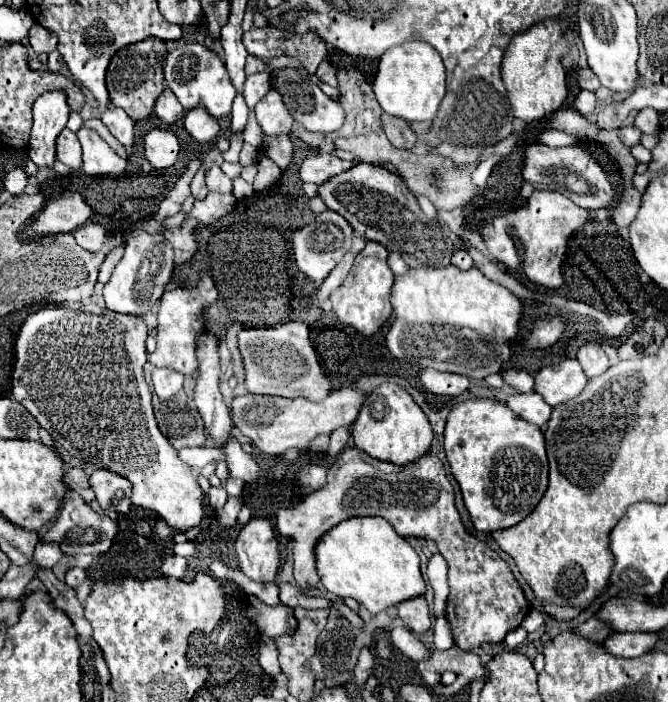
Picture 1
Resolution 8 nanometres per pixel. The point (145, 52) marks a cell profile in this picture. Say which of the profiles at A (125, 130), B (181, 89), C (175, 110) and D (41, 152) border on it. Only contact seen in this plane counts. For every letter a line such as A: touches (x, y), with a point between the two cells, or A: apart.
A: touches (124, 111)
B: touches (162, 69)
C: touches (157, 98)
D: apart

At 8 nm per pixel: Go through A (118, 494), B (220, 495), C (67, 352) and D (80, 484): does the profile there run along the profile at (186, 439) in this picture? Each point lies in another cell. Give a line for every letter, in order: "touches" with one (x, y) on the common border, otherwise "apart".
A: apart
B: apart
C: touches (162, 432)
D: apart

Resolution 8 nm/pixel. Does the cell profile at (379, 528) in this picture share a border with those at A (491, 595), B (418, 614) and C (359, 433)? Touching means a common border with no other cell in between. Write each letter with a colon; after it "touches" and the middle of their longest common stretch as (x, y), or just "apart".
A: touches (342, 522)
B: touches (410, 598)
C: apart

